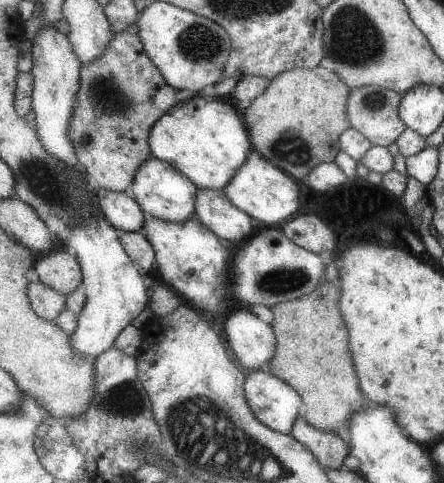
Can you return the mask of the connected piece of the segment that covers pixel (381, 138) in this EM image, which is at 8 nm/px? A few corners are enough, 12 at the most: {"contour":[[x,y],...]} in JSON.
{"contour":[[376,85],[351,89],[352,127],[389,147],[408,126],[403,93]]}

